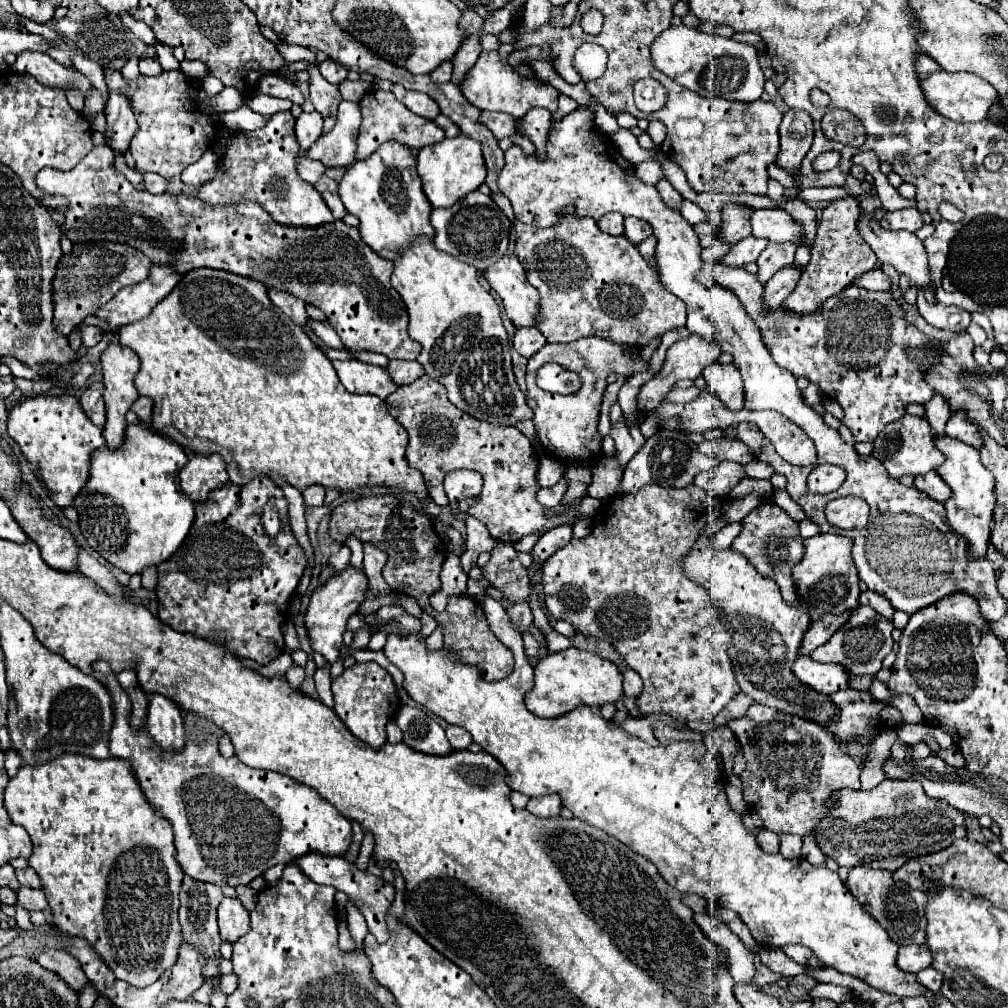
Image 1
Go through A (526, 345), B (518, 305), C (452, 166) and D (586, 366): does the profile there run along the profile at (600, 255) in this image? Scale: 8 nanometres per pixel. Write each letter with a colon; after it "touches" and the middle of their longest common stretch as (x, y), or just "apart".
A: touches (541, 332)
B: touches (531, 284)
C: apart
D: touches (589, 336)

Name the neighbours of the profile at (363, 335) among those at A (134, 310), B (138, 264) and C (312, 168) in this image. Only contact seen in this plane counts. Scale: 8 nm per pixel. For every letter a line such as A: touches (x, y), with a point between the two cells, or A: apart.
A: touches (168, 267)
B: touches (118, 242)
C: apart

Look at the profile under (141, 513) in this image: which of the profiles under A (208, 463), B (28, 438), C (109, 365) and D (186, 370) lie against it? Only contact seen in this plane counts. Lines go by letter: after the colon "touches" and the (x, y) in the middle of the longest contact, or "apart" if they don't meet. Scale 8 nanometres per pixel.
A: touches (179, 480)
B: touches (89, 473)
C: touches (123, 443)
D: touches (168, 437)

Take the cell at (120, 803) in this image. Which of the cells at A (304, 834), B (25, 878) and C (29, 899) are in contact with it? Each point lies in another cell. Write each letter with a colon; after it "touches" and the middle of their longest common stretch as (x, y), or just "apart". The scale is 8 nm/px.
A: touches (154, 807)
B: touches (37, 875)
C: touches (45, 897)

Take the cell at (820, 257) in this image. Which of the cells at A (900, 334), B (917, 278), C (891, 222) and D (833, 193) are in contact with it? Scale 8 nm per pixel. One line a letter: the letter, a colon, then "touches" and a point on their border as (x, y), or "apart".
A: touches (819, 305)
B: touches (865, 239)
C: apart
D: touches (839, 198)

